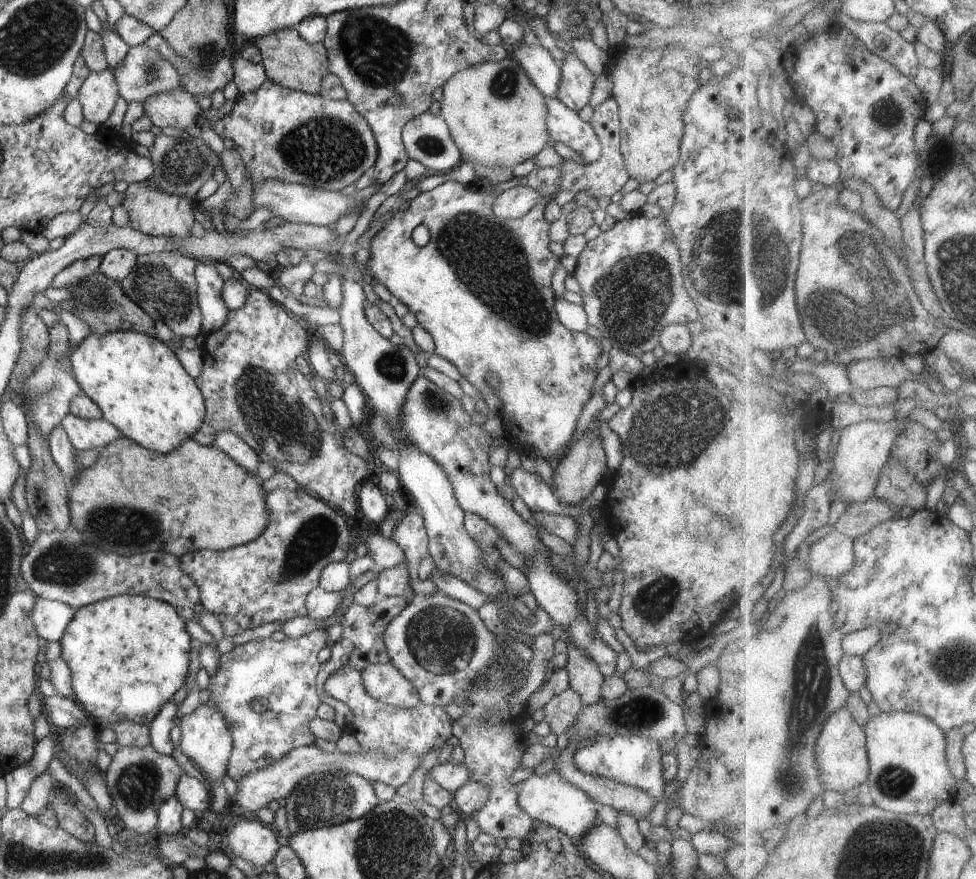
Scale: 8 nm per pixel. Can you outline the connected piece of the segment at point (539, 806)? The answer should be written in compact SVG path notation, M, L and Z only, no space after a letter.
M552 769L546 776L532 775L527 780L518 783L518 804L522 812L526 812L536 823L544 823L566 836L572 838L584 837L596 824L599 824L598 805L580 788L570 784L560 776L558 770Z

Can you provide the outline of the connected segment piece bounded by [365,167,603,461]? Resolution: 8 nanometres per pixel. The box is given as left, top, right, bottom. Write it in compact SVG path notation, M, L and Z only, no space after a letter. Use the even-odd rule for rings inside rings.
M552 167L536 168L523 177L515 177L510 182L503 182L496 185L494 192L484 192L481 184L478 185L464 185L456 180L446 181L435 187L434 189L420 193L417 197L411 200L407 210L399 211L395 209L393 216L387 220L385 225L374 235L374 238L369 242L370 257L366 265L368 266L365 271L370 278L378 280L380 284L384 285L390 292L393 298L400 300L402 304L406 304L417 318L417 322L427 330L435 342L435 354L450 360L454 366L462 373L462 376L476 387L479 393L488 393L498 396L502 400L502 412L500 415L503 424L503 434L506 443L511 445L516 451L522 450L523 452L532 452L538 454L546 461L552 458L560 458L562 450L566 448L566 444L572 440L578 418L584 410L586 402L590 400L592 394L592 386L596 382L596 376L599 373L596 368L596 362L603 354L602 345L600 340L590 337L588 333L577 333L566 330L560 320L556 316L554 310L555 300L557 299L552 290L552 276L554 270L558 268L561 258L554 255L548 246L550 246L550 224L544 219L543 205L535 206L531 209L530 213L526 213L523 217L513 220L504 220L500 217L495 217L492 210L495 196L505 189L515 187L516 185L525 186L542 192L550 192L558 189L558 182L560 182L560 169ZM417 226L426 226L430 232L430 240L424 246L419 246L414 242L411 237L414 228ZM496 376L499 380L499 385L492 387L487 378Z

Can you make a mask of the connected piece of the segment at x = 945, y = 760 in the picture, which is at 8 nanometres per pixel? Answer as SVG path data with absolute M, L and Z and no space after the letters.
M882 711L868 722L866 732L872 764L868 784L876 804L905 815L933 815L944 802L958 800L960 780L950 768L948 732L929 716L912 711Z

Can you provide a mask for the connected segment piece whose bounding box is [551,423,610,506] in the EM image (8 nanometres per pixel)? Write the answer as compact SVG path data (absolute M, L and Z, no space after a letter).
M591 423L584 434L574 442L566 457L559 460L559 465L554 470L551 489L562 504L570 504L570 506L580 504L582 500L586 500L586 496L592 494L592 490L598 483L606 481L605 477L610 469L606 465L606 452L602 446L599 427L596 428L596 425Z

